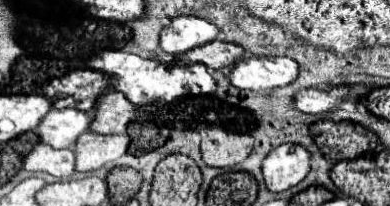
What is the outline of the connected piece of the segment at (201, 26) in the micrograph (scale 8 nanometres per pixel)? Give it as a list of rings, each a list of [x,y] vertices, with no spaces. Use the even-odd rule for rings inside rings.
[[[178,16],[168,28],[162,30],[160,46],[168,54],[186,54],[186,50],[194,50],[216,40],[218,34],[218,26],[198,16]]]

